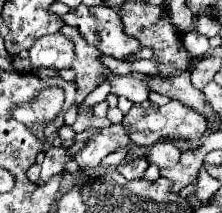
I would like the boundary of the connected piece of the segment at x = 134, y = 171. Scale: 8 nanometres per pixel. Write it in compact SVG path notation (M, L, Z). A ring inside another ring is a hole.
M142 156L142 158L134 158L134 160L128 160L126 164L118 166L118 172L124 178L134 180L134 178L142 178L142 174L144 174L146 168L148 168L148 160L146 160L146 156Z

